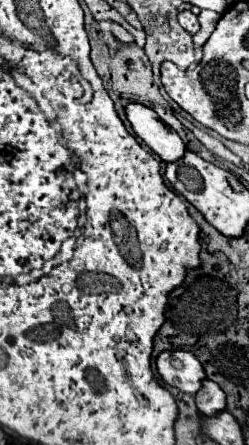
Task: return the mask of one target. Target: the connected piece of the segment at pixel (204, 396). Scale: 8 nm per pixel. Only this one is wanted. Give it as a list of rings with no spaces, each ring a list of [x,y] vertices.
[[[202,381],[202,389],[196,393],[196,407],[200,413],[218,413],[226,407],[226,395],[214,381]]]

